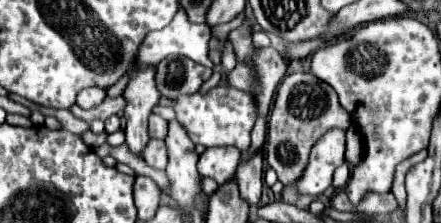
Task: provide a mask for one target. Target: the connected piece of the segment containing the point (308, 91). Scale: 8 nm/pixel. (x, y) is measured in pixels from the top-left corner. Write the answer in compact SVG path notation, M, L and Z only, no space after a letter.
M288 74L276 90L274 108L268 118L264 158L268 166L276 170L282 184L294 184L302 176L302 170L306 170L308 156L316 140L330 128L346 130L350 124L350 114L346 114L338 102L338 94L326 82L318 80L314 74Z

